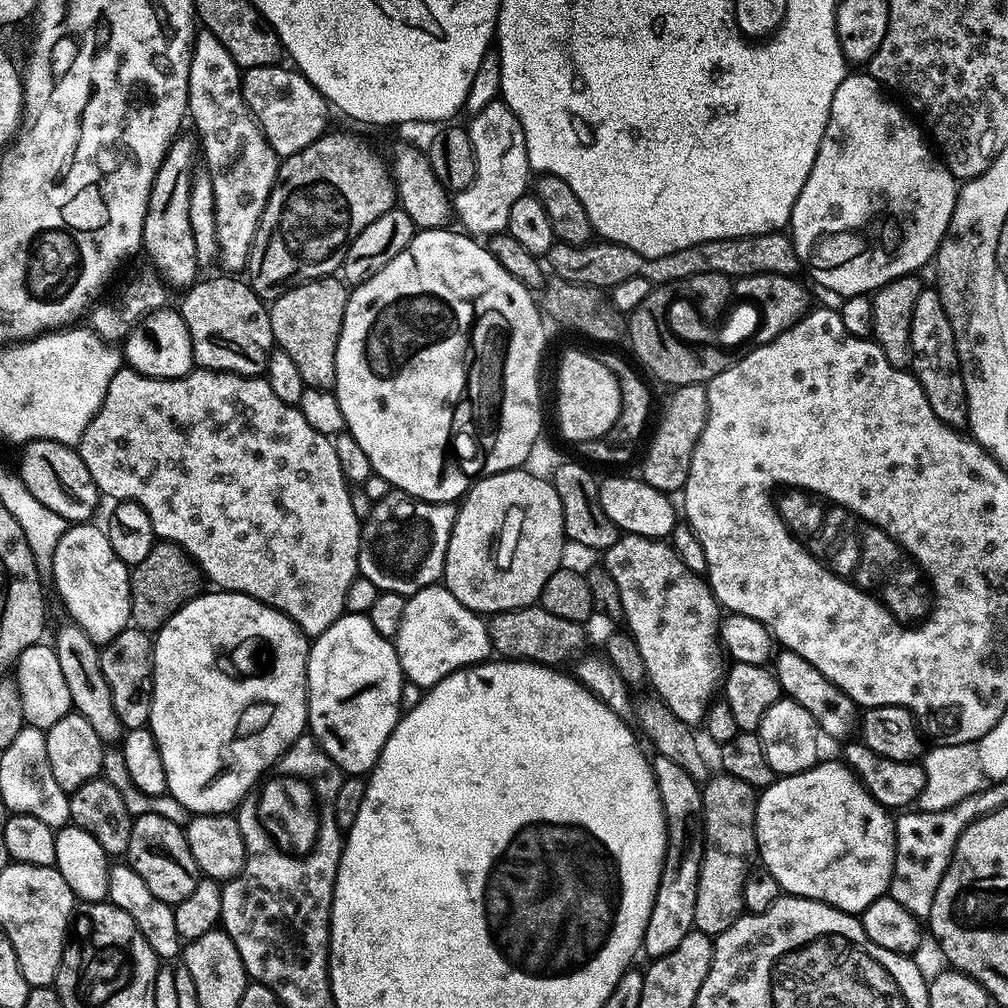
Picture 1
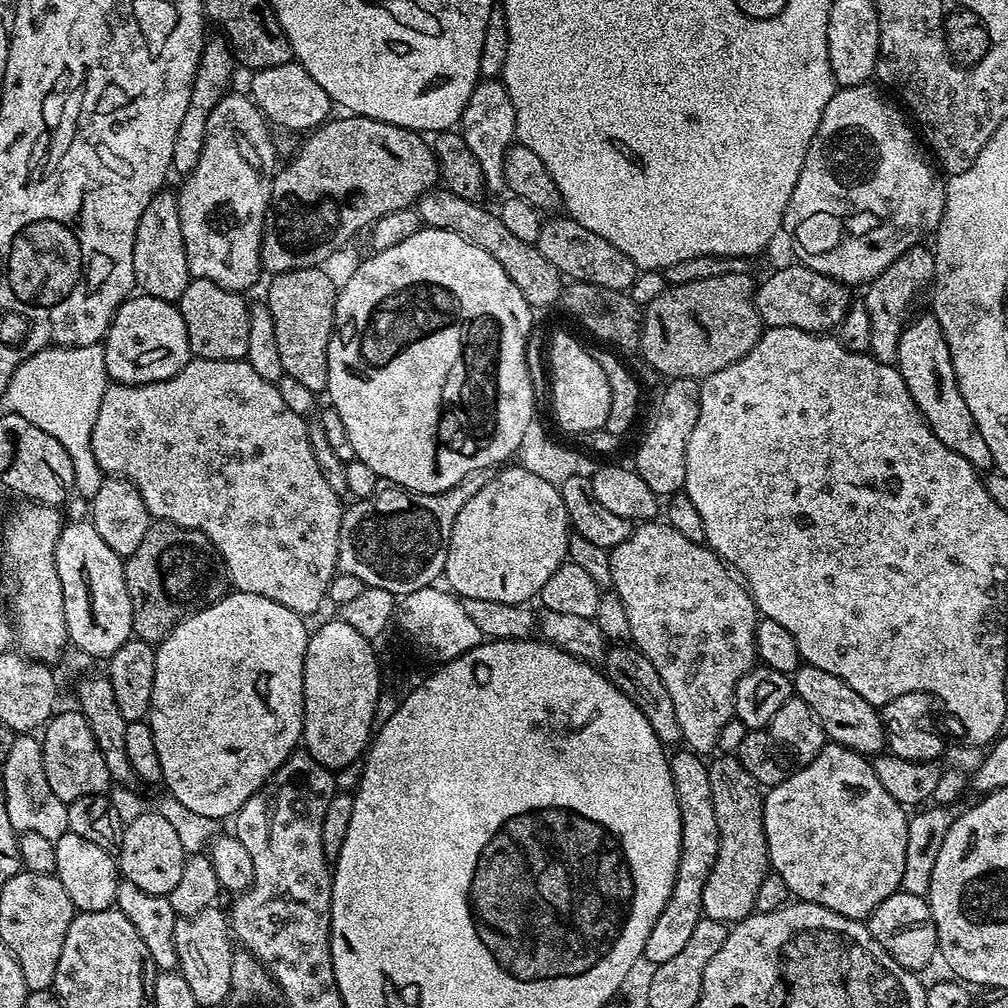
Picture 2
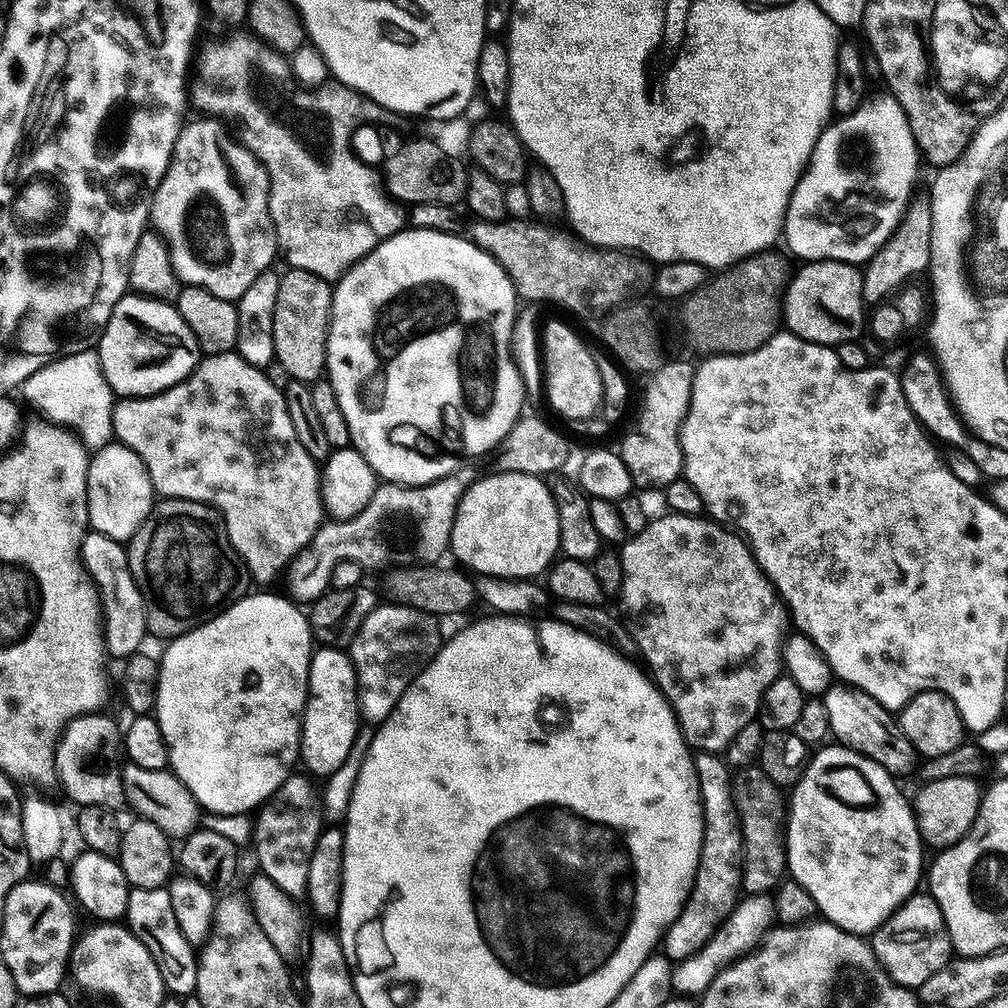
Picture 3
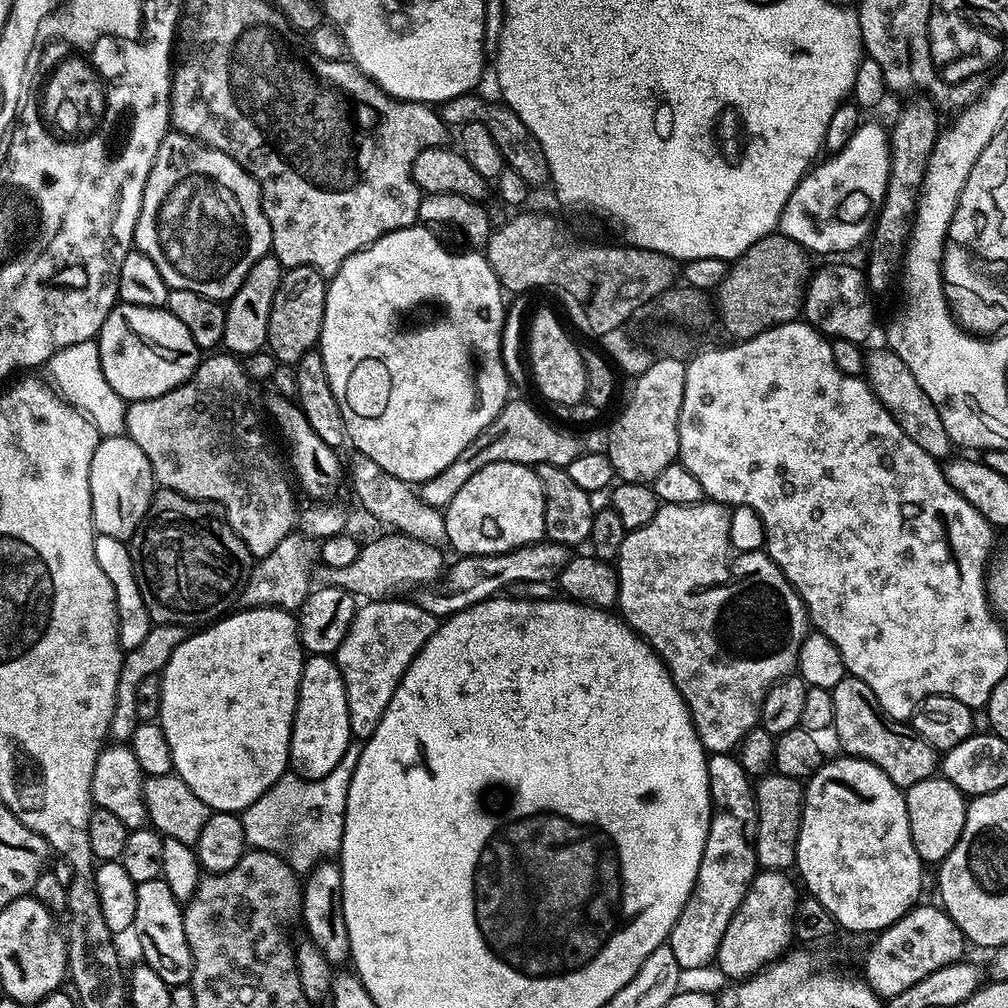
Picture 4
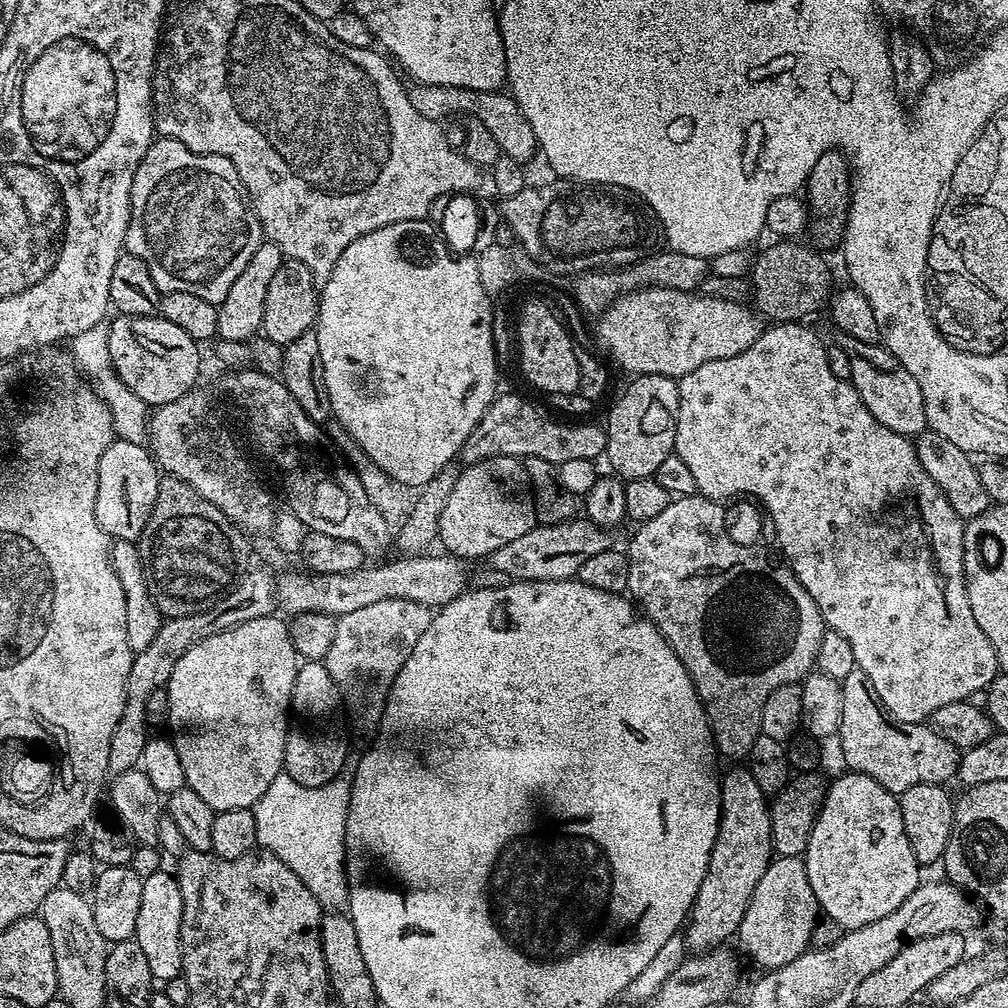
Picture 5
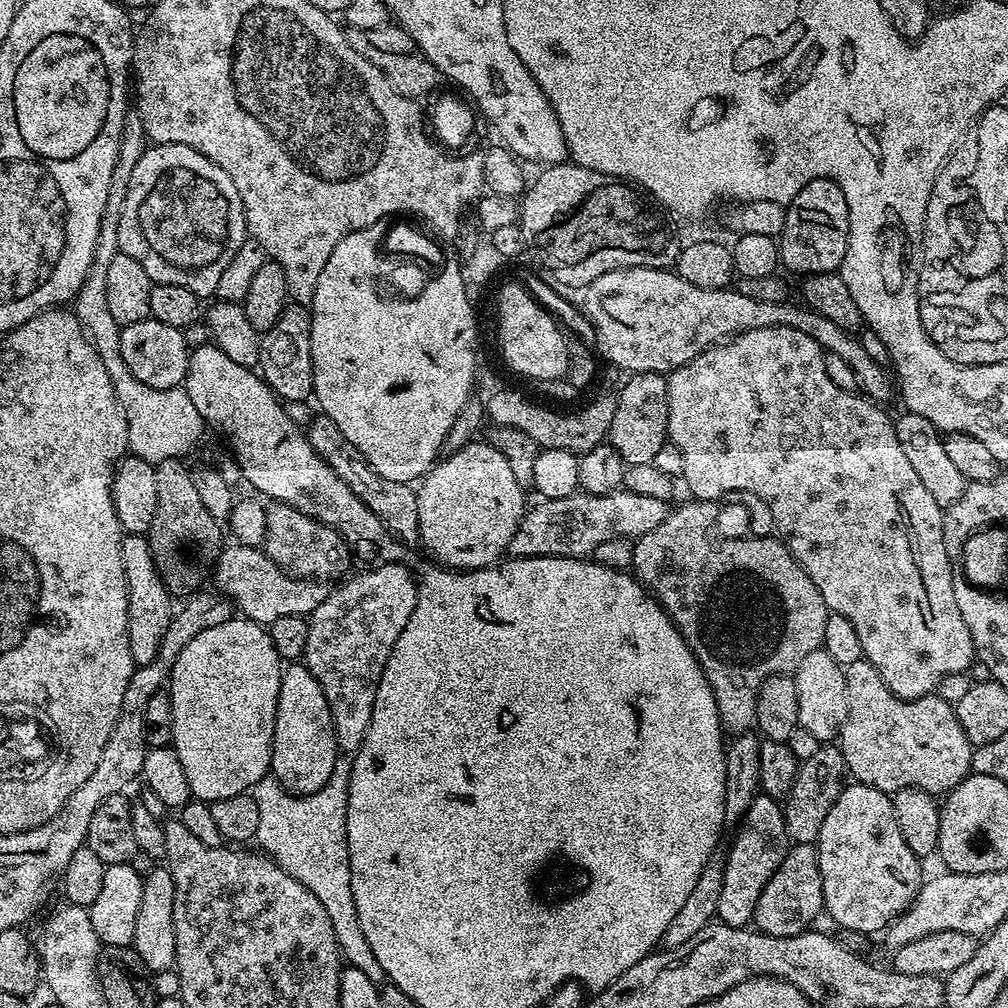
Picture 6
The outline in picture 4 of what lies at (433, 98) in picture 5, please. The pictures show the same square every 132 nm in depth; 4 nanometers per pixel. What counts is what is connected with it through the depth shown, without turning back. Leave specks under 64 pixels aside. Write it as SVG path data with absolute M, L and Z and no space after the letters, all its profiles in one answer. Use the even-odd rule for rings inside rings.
M469 94L460 97L459 100L446 101L439 109L440 119L448 126L482 122L490 130L494 142L498 142L498 150L505 165L518 170L518 174L528 184L529 189L536 190L543 184L547 185L550 180L550 166L546 162L546 154L542 154L542 146L538 146L538 138L534 138L534 134L526 130L523 122L507 106L497 104L488 105L486 101L479 100L476 94Z

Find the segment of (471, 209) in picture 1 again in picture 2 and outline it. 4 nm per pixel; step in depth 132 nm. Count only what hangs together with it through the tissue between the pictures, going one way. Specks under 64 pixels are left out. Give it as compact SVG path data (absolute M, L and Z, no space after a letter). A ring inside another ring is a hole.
M484 78L477 83L476 89L470 94L470 102L466 102L464 112L460 116L458 128L466 146L474 150L474 158L478 158L482 166L487 191L501 191L504 188L504 159L516 140L514 102L510 102L510 94L503 79Z

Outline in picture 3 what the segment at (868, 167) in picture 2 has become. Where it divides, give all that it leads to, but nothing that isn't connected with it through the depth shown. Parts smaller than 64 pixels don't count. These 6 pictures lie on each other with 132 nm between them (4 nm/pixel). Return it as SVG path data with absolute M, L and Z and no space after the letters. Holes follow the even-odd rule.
M883 94L883 96L869 95L853 112L837 115L831 122L825 123L822 134L810 154L808 165L804 168L804 173L798 178L798 182L790 194L788 209L784 211L783 243L788 243L789 250L794 255L801 256L799 259L804 262L837 260L838 262L846 262L847 264L855 264L857 266L867 264L868 259L888 241L890 234L898 226L900 219L904 217L904 212L907 211L908 205L912 203L914 199L912 191L916 188L916 175L920 172L920 164L922 165L920 148L916 145L916 139L910 130L910 124L907 122L907 116L903 112L902 106L889 94Z

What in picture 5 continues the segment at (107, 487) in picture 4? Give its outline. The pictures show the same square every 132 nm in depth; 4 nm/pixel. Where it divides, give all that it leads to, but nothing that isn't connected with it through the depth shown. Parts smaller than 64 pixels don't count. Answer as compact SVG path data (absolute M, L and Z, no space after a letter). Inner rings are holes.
M113 439L98 462L98 486L94 514L98 526L112 540L139 541L146 522L154 510L158 498L158 482L161 469L152 458L151 451L144 444Z

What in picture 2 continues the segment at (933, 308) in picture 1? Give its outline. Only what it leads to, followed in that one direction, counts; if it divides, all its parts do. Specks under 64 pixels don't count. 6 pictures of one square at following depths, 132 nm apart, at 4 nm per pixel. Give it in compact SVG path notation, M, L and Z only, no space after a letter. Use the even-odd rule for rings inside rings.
M925 314L914 320L905 323L894 365L906 382L906 390L910 390L910 398L914 398L924 421L930 430L934 430L942 446L954 450L954 454L962 454L962 458L977 470L991 469L990 446L986 446L986 438L982 438L982 430L978 430L978 422L974 422L974 414L970 414L970 406L966 406L966 398L962 398L954 374L954 362L950 358L950 346L946 346L938 318Z

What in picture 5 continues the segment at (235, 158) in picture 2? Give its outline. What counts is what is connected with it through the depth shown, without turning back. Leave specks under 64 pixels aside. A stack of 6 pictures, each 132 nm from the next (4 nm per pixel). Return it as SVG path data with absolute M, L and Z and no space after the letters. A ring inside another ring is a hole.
M153 139L132 179L130 202L142 202L148 216L150 212L158 212L154 216L166 220L166 234L138 236L138 224L134 222L132 208L124 239L125 249L146 262L146 270L150 270L150 278L154 278L154 286L161 293L186 290L186 294L198 294L198 298L220 305L226 294L230 294L234 278L242 274L246 262L254 258L254 250L262 242L259 223L242 195L238 170L234 170L230 158L214 154L203 156L177 140ZM162 160L176 168L164 172L156 182ZM184 162L198 166L198 194L184 198L182 204L182 192L194 192L192 184L182 184Z

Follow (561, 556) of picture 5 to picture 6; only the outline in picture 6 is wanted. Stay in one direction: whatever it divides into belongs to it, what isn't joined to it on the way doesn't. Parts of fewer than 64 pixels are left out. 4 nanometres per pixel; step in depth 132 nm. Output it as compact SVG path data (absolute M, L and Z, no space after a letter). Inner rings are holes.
M577 490L566 498L557 500L541 499L525 511L514 538L508 544L508 552L513 557L522 556L574 556L587 557L595 553L596 547L615 536L639 538L654 526L661 524L670 513L667 500L646 498L627 490L607 492L605 496L589 496Z

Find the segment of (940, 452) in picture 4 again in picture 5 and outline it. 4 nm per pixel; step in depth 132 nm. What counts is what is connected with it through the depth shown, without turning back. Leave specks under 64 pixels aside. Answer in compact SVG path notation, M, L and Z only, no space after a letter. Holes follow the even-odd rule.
M844 336L842 346L850 358L850 382L858 398L862 398L866 410L870 410L870 414L874 414L882 426L894 430L894 434L909 438L919 436L928 428L926 402L922 398L918 381L883 343L867 344L858 342L852 336Z

